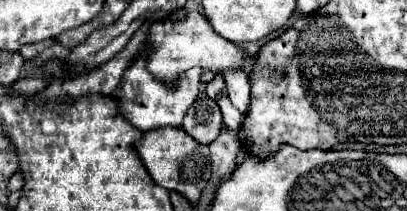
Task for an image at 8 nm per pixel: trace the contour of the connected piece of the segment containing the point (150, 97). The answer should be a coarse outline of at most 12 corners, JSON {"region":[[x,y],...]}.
{"region":[[137,56],[113,92],[137,130],[181,126],[201,68],[165,88]]}

